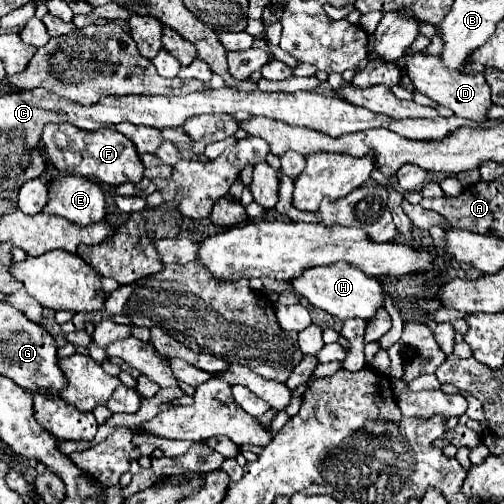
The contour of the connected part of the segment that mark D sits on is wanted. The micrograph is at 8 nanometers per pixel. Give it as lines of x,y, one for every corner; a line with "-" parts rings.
415,51
407,55
405,73
409,75
409,79
413,81
419,93
427,95
429,99
433,99
435,103
443,107
449,107
457,117
465,117
473,121
487,121
485,113
491,107
491,91
483,73
463,73
457,69
447,69
443,67
441,59
437,59
435,55
427,55
425,51

